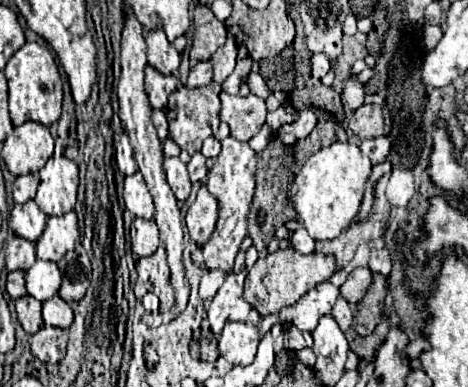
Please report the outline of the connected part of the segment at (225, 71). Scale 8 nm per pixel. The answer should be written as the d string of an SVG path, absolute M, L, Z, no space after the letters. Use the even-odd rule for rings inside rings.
M228 36L228 42L210 58L210 62L214 66L214 78L212 78L212 82L222 84L232 74L232 70L236 66L236 52L238 52L238 46Z

